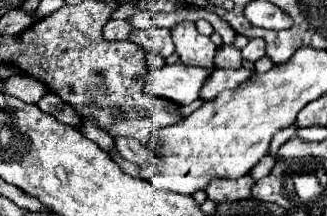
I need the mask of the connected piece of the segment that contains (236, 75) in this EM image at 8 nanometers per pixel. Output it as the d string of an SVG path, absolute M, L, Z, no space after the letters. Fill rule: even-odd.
M244 67L242 69L212 69L208 81L204 81L204 87L200 89L200 99L210 101L226 89L236 89L250 75L252 75L252 71L248 71Z

